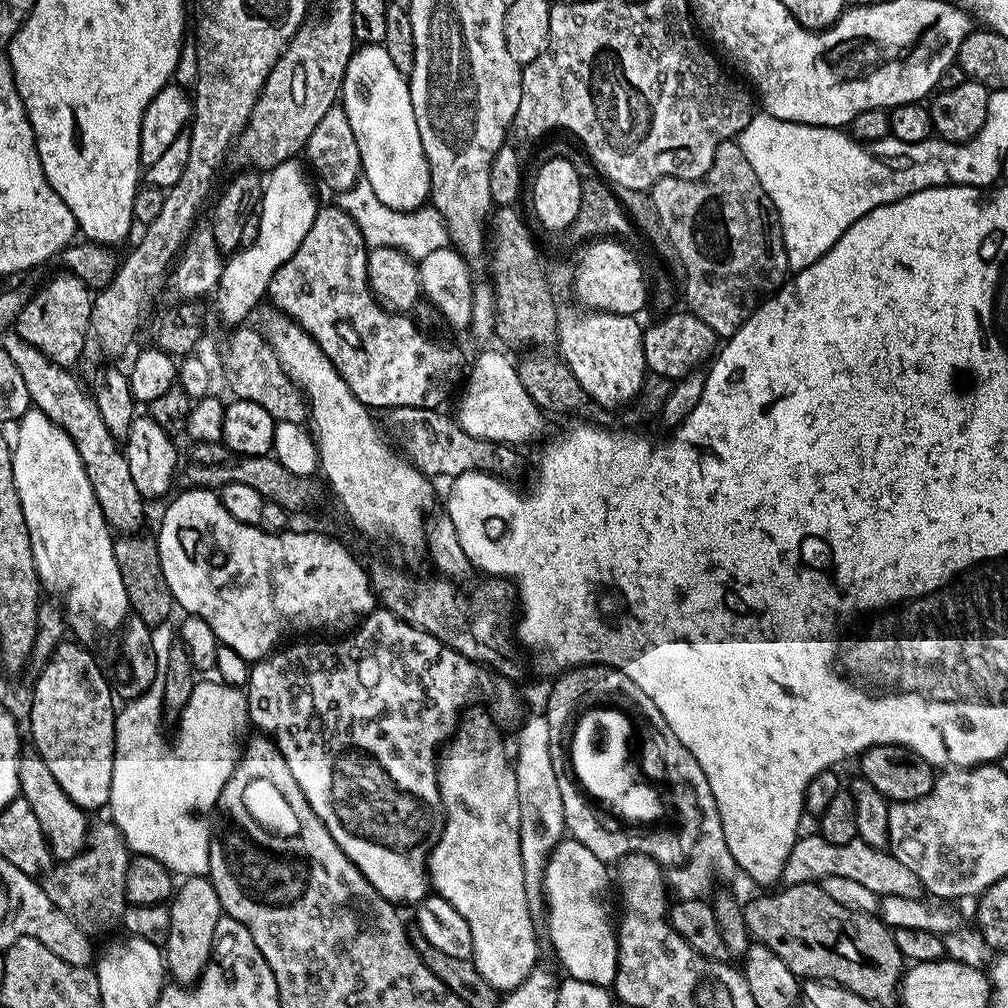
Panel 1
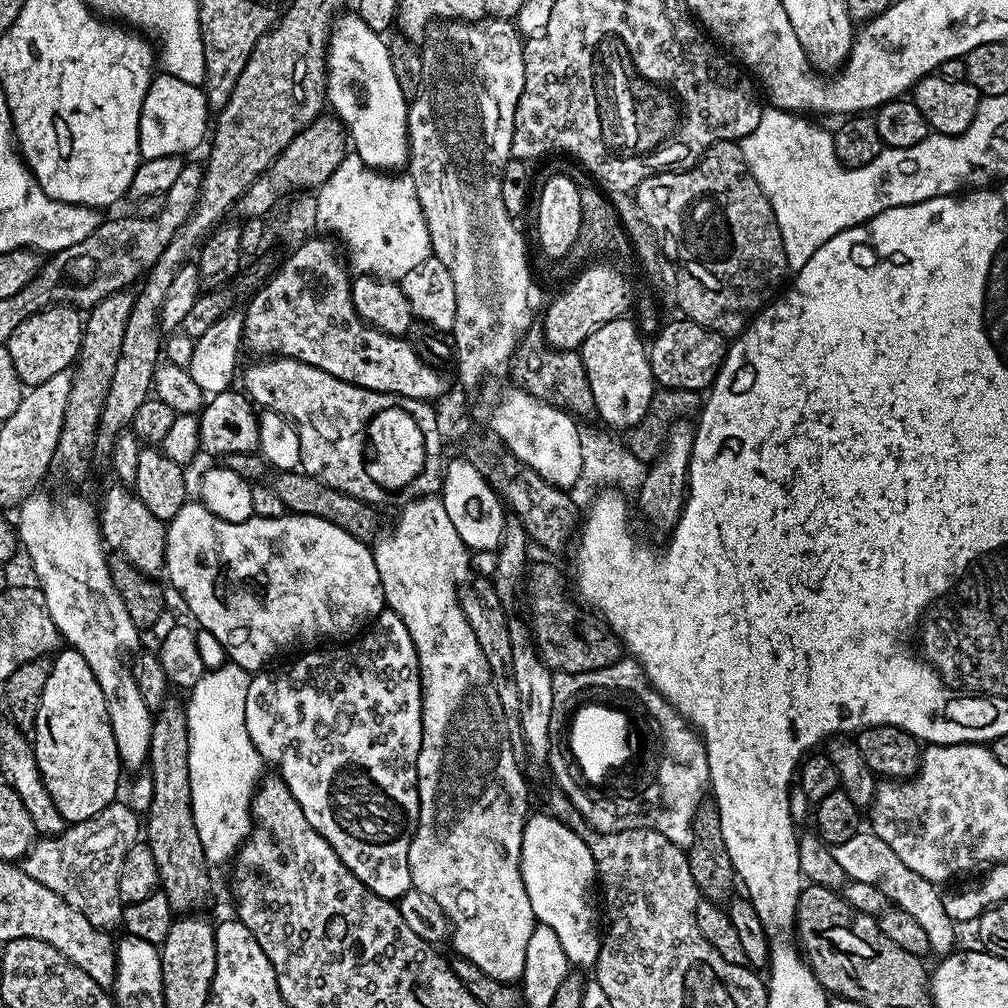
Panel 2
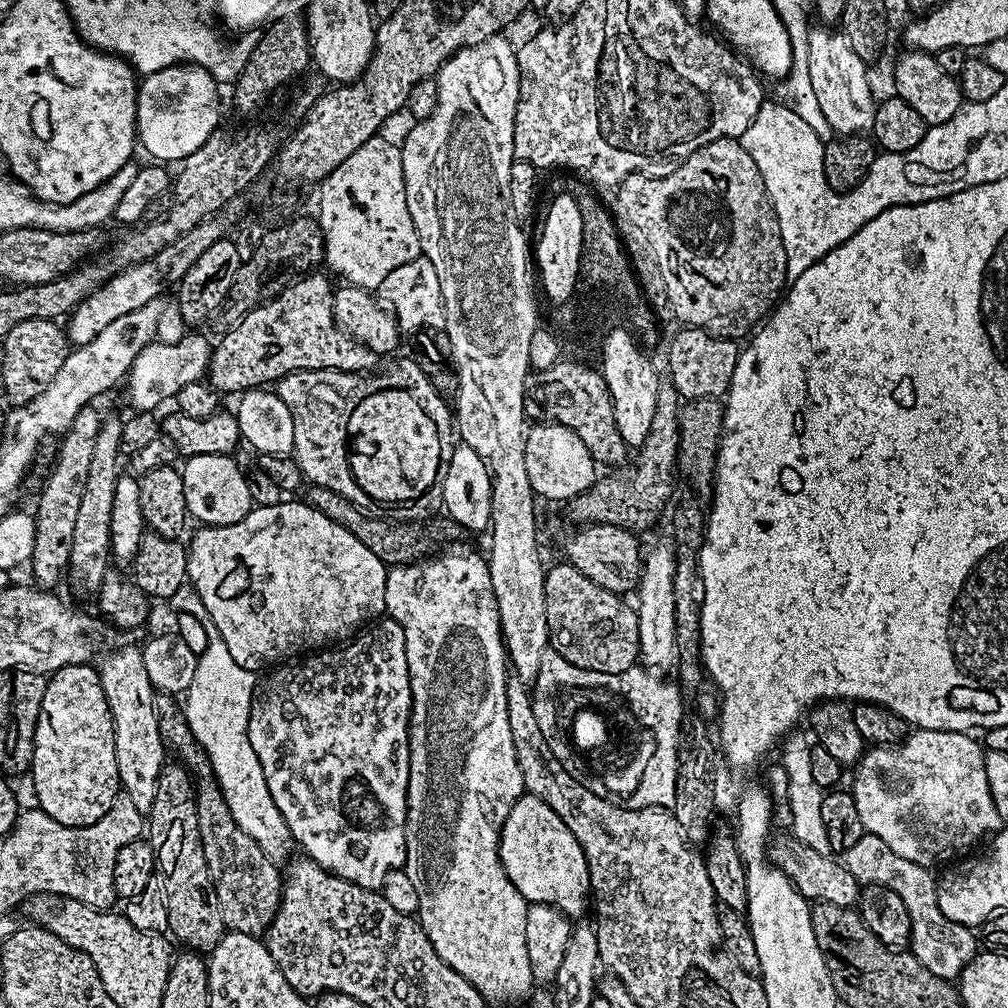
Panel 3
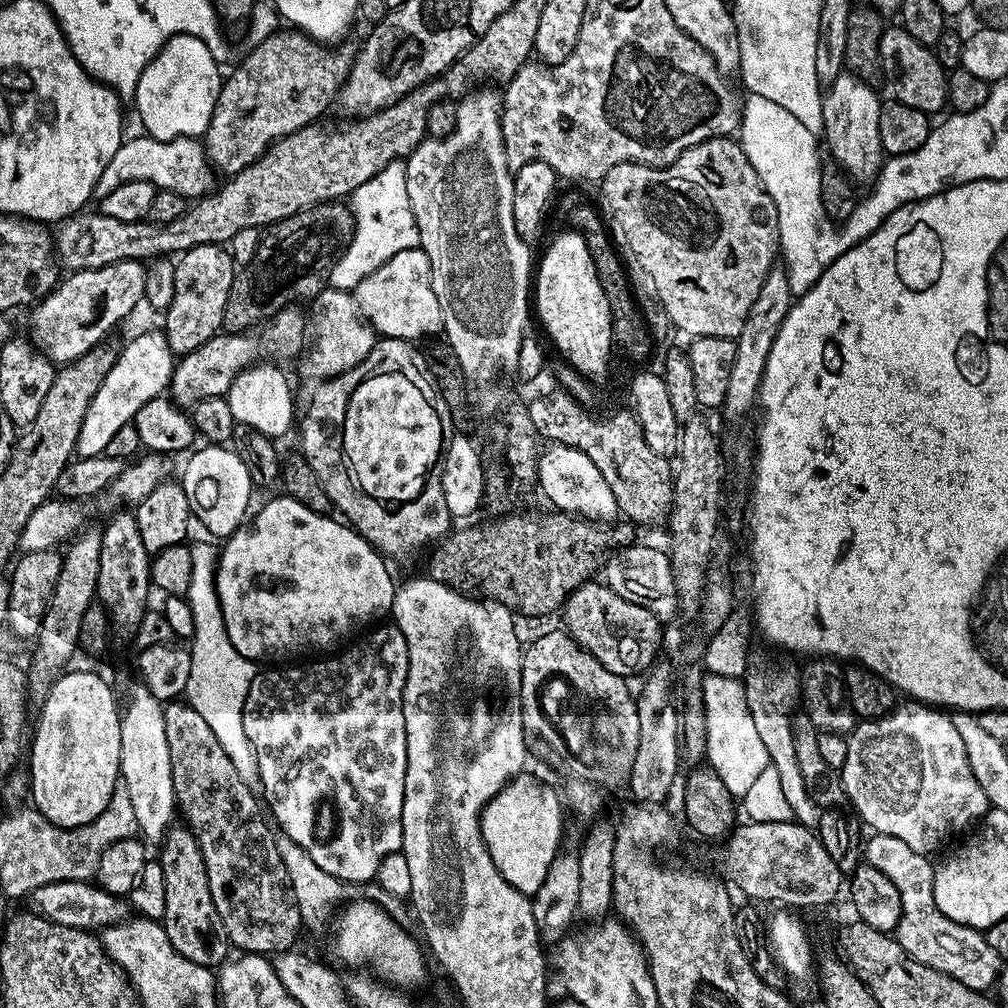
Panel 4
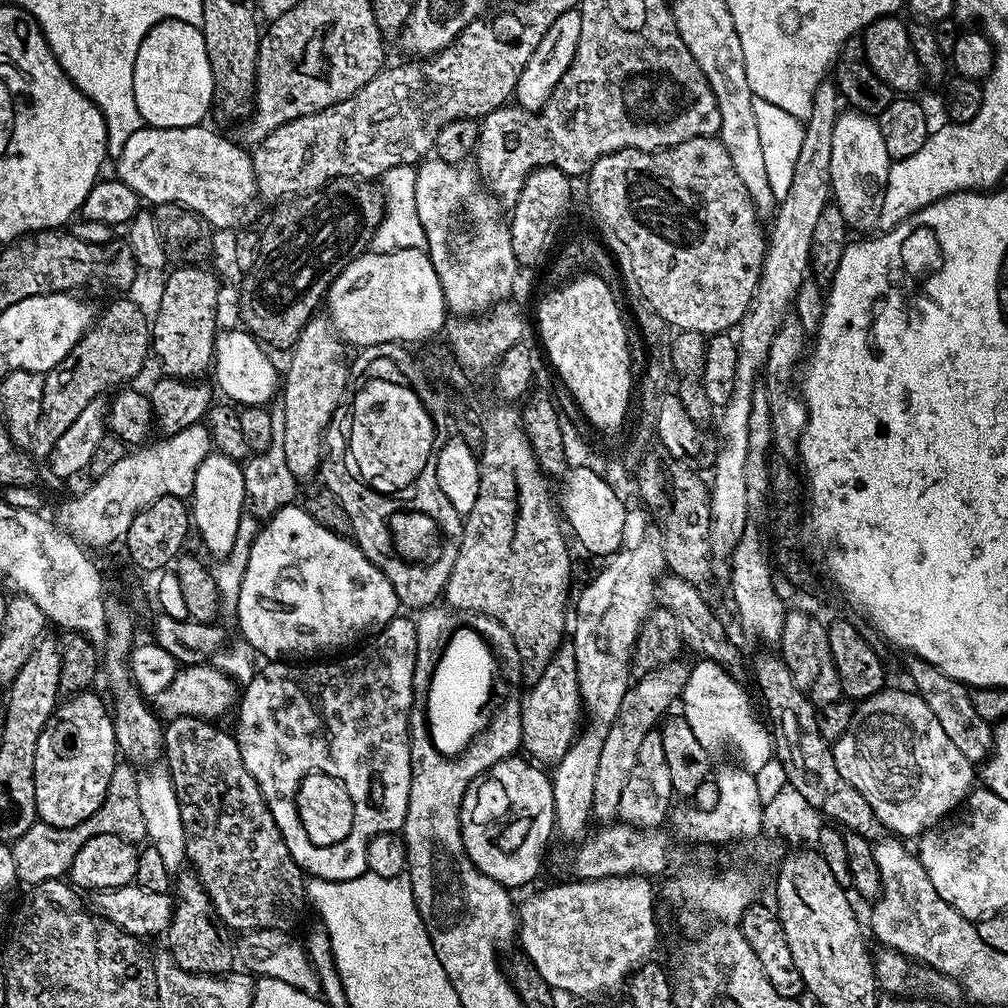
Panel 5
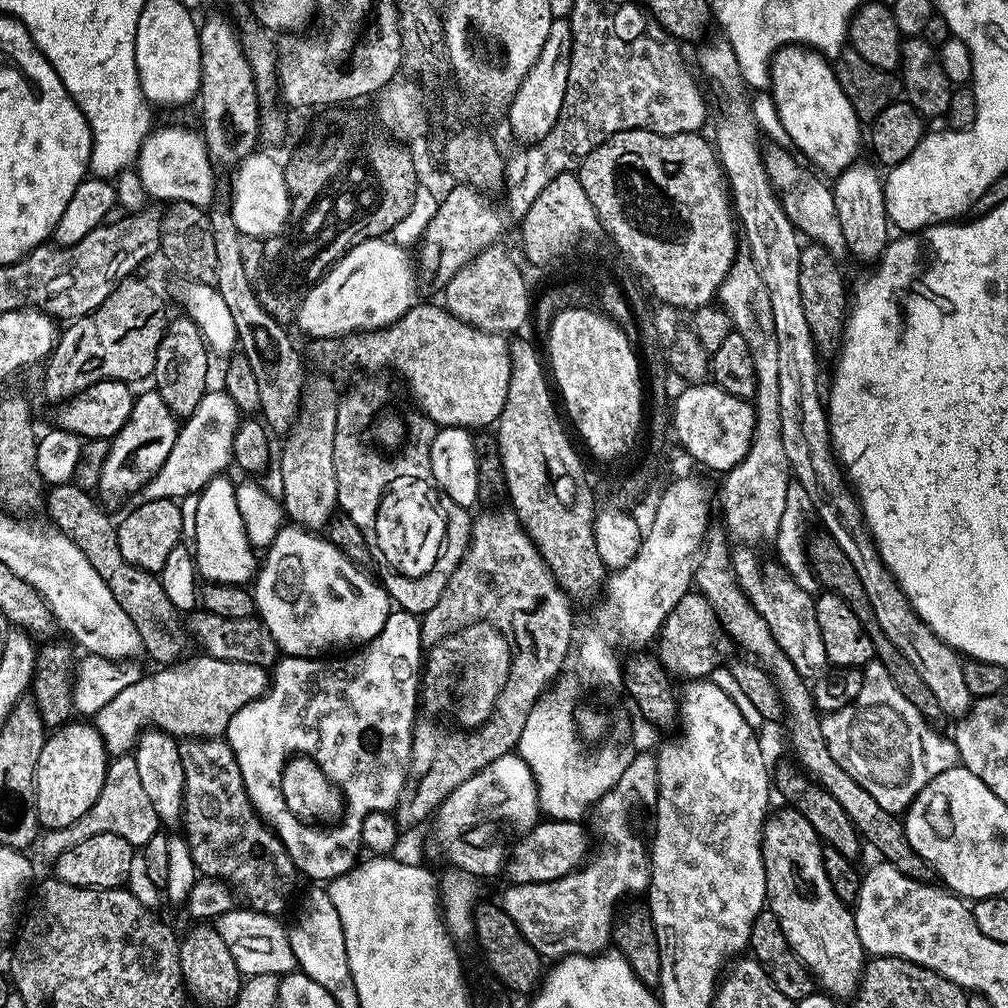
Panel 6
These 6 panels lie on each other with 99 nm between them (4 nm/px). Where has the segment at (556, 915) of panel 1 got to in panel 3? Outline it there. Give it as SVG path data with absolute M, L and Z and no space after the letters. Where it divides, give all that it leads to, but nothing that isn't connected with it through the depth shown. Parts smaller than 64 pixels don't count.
M525 794L518 798L518 802L514 802L500 831L500 861L510 882L514 882L514 886L524 895L524 899L529 904L554 904L569 918L580 918L576 916L583 914L588 900L590 904L592 883L588 873L586 854L578 838L574 838L574 834L566 830L566 822L562 822L562 818L558 818L558 814L554 814L554 810L550 810L550 806L542 802L542 798Z

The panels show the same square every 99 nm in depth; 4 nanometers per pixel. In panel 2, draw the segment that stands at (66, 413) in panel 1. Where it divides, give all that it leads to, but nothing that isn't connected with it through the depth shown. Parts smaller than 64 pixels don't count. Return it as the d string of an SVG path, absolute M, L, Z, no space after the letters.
M124 486L108 488L104 492L104 501L98 504L98 523L101 537L115 555L126 558L144 576L159 577L165 571L166 534L165 521L154 518L146 506L136 497L135 491Z

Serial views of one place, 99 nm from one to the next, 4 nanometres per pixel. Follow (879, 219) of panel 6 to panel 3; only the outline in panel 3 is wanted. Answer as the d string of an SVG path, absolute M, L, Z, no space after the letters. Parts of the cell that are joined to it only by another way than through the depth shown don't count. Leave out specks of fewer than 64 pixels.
M828 26L819 27L813 27L808 33L808 73L825 125L829 129L832 127L836 131L833 133L840 138L871 133L878 100L872 97L872 84L868 81L869 65L854 54L843 31Z

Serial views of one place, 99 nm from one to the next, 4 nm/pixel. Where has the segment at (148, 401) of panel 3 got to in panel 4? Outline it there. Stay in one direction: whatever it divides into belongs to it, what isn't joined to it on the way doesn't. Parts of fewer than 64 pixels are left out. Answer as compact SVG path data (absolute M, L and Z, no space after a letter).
M159 329L144 332L134 337L119 351L110 374L103 379L98 393L91 399L78 430L75 455L103 456L110 438L121 426L133 423L138 410L156 396L163 395L171 385L176 355Z

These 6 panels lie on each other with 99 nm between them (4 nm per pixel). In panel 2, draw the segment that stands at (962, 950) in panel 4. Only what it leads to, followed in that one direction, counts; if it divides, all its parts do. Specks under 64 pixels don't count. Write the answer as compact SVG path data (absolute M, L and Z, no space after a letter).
M862 830L850 838L850 842L842 842L834 853L838 862L847 869L849 881L870 882L870 886L878 886L878 890L882 890L882 894L886 894L895 907L906 910L910 918L915 918L918 926L926 930L933 953L947 954L957 947L957 925L950 914L946 914L941 889L922 878L922 874L914 874L914 870L910 870L910 866L906 866L906 862L902 862L902 858L898 858L898 854L894 854L886 842L882 842L882 838Z

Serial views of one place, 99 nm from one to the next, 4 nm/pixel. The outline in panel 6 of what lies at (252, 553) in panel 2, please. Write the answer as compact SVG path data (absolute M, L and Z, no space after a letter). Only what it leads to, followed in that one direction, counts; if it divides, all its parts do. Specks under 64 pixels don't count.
M284 526L263 553L262 563L250 588L252 599L256 601L255 615L273 636L284 656L324 658L341 650L355 650L369 644L378 635L394 608L384 585L373 577L372 581L364 571L361 565L346 558L343 550L323 535L304 527Z

